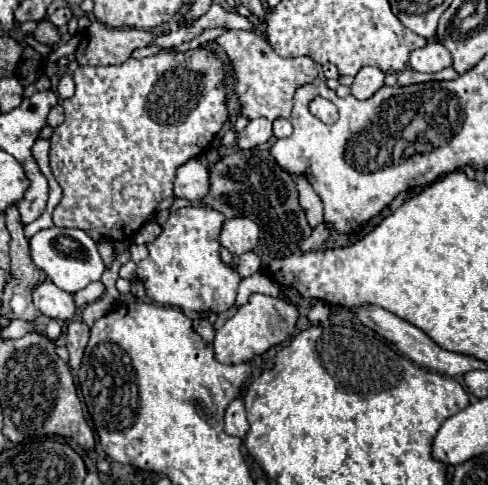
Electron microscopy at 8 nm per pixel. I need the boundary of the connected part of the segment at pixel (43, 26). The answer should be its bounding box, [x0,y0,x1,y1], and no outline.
[32,20,60,46]

